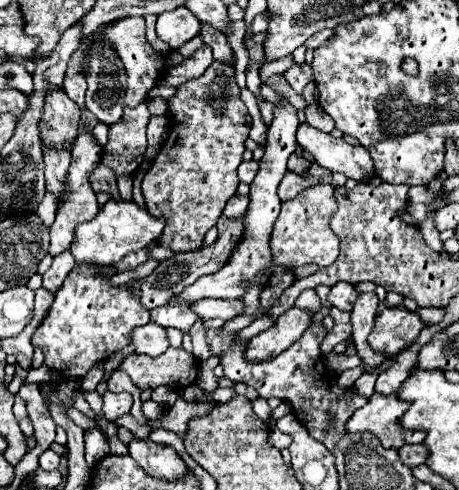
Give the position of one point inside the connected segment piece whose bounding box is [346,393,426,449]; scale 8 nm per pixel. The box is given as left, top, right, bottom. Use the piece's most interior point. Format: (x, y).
(380, 416)

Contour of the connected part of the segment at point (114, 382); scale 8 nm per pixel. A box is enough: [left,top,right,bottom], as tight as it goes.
[108,369,140,395]

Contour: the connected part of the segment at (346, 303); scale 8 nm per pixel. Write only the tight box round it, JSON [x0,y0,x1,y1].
[328,281,358,311]

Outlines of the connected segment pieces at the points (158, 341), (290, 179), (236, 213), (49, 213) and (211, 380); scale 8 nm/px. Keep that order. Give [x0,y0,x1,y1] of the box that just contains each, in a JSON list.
[[130,321,170,357],[277,170,320,202],[224,195,248,219],[38,191,56,227],[198,357,218,393]]

